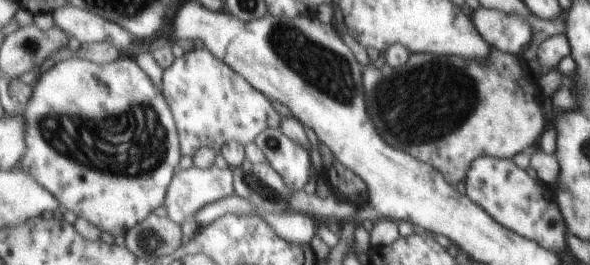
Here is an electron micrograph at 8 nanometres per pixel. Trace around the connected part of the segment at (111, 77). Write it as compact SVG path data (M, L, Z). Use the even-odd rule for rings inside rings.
M72 56L70 59L48 65L36 77L36 81L34 82L34 96L28 100L26 108L22 108L22 112L24 113L24 118L27 120L27 124L26 152L24 152L22 160L20 160L21 169L27 172L28 176L34 178L38 184L42 184L44 188L50 190L56 196L56 200L60 200L60 204L64 210L70 210L78 218L86 219L100 231L109 232L114 237L122 236L122 234L125 235L132 228L142 223L143 220L146 220L152 212L162 210L175 172L178 168L190 162L188 161L188 157L184 156L183 147L180 144L181 138L178 136L178 128L176 128L176 119L174 114L172 114L171 105L168 104L167 96L164 96L164 91L162 89L160 90L154 84L154 80L140 68L140 64L136 64L136 59L118 58L118 60L110 63L96 63L80 56ZM110 148L116 148L118 158L122 156L120 152L124 152L126 148L128 150L134 148L134 154L122 156L122 162L124 164L132 164L134 170L130 170L130 166L128 168L116 166L116 156L112 156L112 150Z

